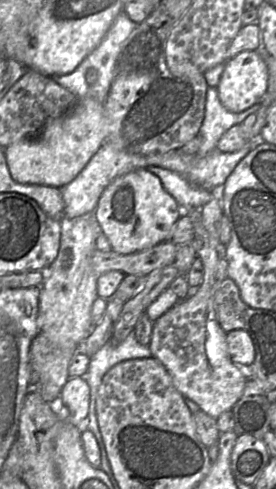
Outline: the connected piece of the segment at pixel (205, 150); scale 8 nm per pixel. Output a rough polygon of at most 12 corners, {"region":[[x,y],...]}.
{"region":[[208,87],[198,154],[216,149],[222,135],[260,108],[234,113]]}

